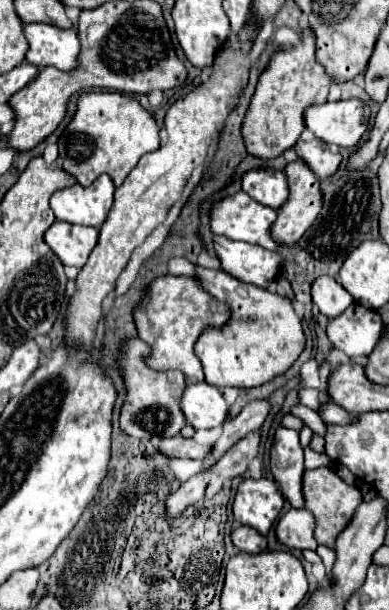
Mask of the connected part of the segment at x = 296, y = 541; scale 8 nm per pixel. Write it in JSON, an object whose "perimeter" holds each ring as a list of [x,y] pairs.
{"perimeter":[[[291,508],[279,522],[277,522],[277,538],[287,548],[299,548],[299,550],[317,550],[317,542],[313,536],[315,530],[315,518],[309,510],[295,510]]]}

